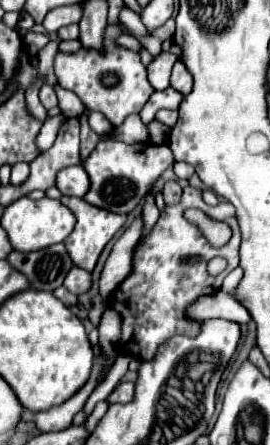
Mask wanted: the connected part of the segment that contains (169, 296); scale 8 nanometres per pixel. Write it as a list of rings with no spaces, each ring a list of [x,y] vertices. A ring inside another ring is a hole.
[[[186,186],[182,200],[174,206],[166,206],[152,232],[138,242],[138,246],[134,248],[132,272],[110,298],[114,308],[122,314],[122,338],[118,342],[118,350],[130,352],[140,360],[150,360],[156,354],[156,348],[170,336],[174,334],[194,336],[198,332],[198,324],[192,318],[188,318],[184,310],[196,298],[220,290],[226,274],[238,266],[238,248],[240,248],[240,230],[234,216],[234,206],[230,206],[224,200],[216,206],[208,206],[202,200],[202,190]],[[186,208],[200,208],[208,216],[226,222],[232,228],[232,240],[222,248],[212,248],[208,240],[202,236],[202,232],[184,218]],[[188,254],[200,254],[202,262],[194,266],[182,264],[182,258]],[[214,256],[222,256],[228,260],[226,270],[220,272],[218,276],[210,276],[206,270],[206,262]]]

